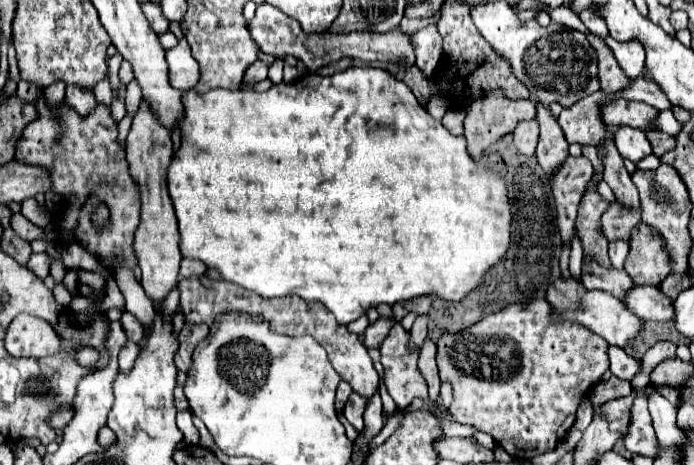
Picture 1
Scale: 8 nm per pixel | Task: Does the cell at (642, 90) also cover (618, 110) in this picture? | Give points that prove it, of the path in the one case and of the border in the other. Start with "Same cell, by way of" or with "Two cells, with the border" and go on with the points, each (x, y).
Two cells, with the border (612, 97), (642, 101), (647, 105), (651, 105), (651, 107), (656, 107), (660, 112)

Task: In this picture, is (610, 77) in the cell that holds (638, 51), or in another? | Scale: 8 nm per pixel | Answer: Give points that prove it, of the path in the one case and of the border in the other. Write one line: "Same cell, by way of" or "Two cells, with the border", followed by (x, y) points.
Two cells, with the border (605, 38), (608, 46), (613, 50), (615, 59), (619, 62), (620, 67), (625, 71), (627, 77), (634, 81)

